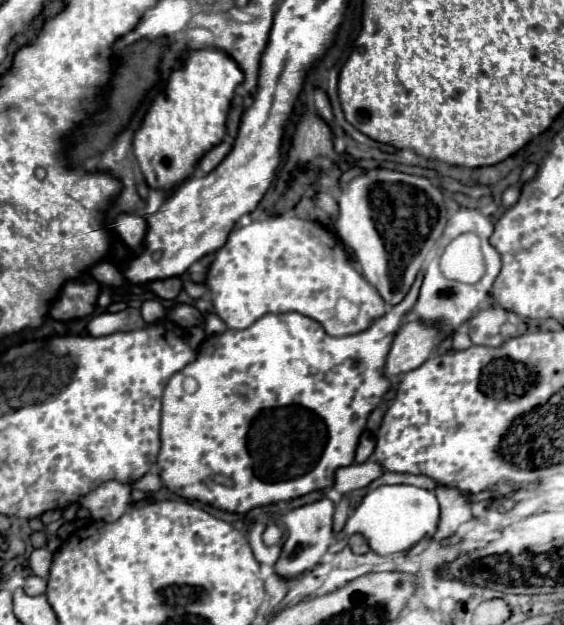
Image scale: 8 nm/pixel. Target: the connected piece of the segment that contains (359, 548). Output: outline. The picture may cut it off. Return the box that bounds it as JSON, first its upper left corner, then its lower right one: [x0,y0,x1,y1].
[349,534,369,554]

